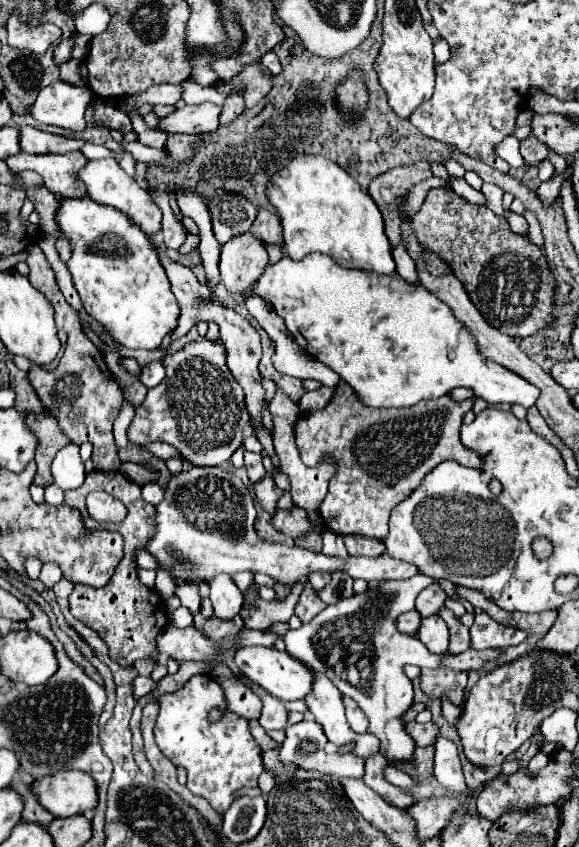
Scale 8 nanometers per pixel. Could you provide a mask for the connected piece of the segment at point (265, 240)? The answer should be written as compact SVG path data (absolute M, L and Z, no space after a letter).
M258 210L258 216L254 220L254 226L250 230L264 246L272 244L284 244L282 242L282 226L278 226L278 216L268 210Z

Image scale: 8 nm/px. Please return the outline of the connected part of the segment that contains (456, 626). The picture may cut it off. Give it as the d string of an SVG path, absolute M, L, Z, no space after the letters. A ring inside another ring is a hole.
M444 606L438 616L442 620L448 622L448 628L450 628L450 652L452 654L460 654L460 652L466 652L470 648L470 634L468 634L468 628L462 626L458 622L458 618Z

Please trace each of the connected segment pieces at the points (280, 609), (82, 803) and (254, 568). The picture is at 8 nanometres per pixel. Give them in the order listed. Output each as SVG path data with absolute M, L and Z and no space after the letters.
M304 584L294 586L294 590L290 592L290 596L284 602L280 602L280 600L266 602L260 596L254 602L244 602L242 610L240 610L244 626L254 628L254 630L264 630L264 628L272 626L274 622L288 622L290 616L294 614L294 606L298 604L300 594L304 592L302 586Z
M78 770L56 772L32 782L32 792L38 804L56 818L86 814L98 798L94 780Z
M184 468L178 474L172 474L168 486L164 488L164 498L156 506L156 532L146 544L146 550L158 562L158 568L170 572L176 580L176 586L182 582L200 584L210 582L218 574L234 576L236 572L266 572L278 582L294 586L306 580L310 570L334 572L346 570L352 578L364 580L406 580L418 574L418 568L402 560L394 560L388 554L378 558L354 558L338 562L338 558L326 558L298 546L272 544L262 540L254 528L256 506L252 494L244 482L230 472L228 468Z

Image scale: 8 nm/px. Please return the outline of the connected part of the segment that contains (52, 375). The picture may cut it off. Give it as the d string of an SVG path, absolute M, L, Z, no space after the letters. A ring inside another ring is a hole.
M38 244L28 246L26 254L28 254L26 262L30 266L30 282L50 300L50 304L54 306L54 312L56 312L54 314L56 326L68 334L68 346L66 346L64 356L58 362L58 368L52 372L28 370L28 380L30 380L32 388L36 390L46 412L50 412L58 420L58 426L66 434L66 438L78 446L84 442L90 442L94 446L94 450L92 450L94 466L104 472L118 472L122 462L116 452L116 444L114 444L114 436L112 436L112 422L116 420L116 416L120 412L122 392L120 392L112 372L106 366L102 352L82 332L78 312L64 300L62 292L58 290L52 266L48 264L40 246Z

